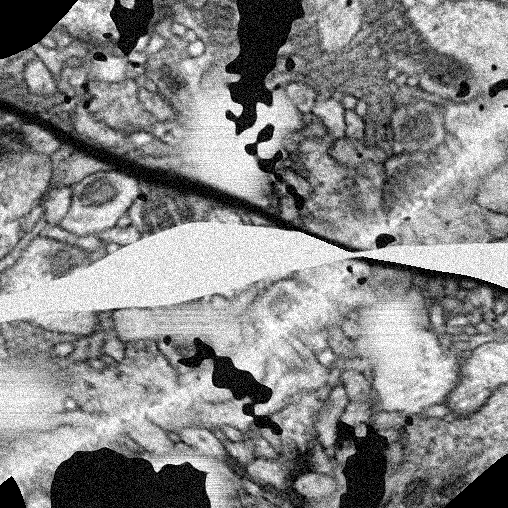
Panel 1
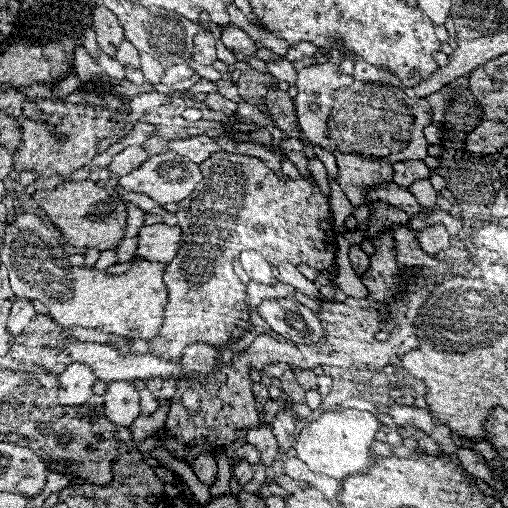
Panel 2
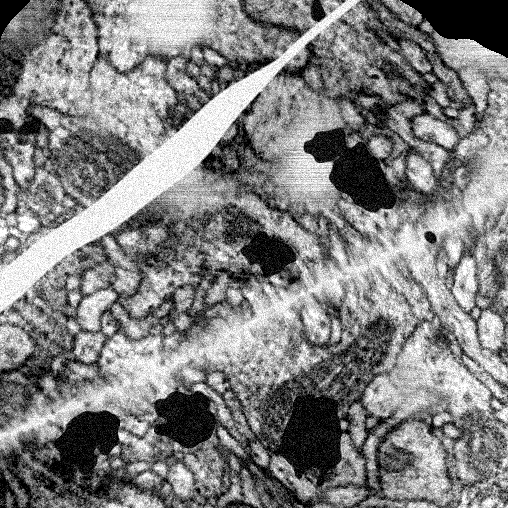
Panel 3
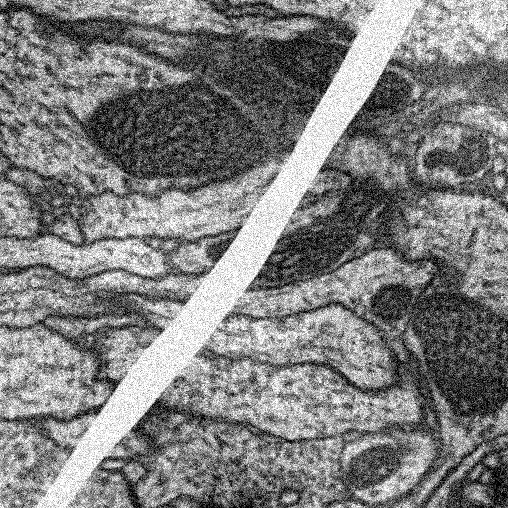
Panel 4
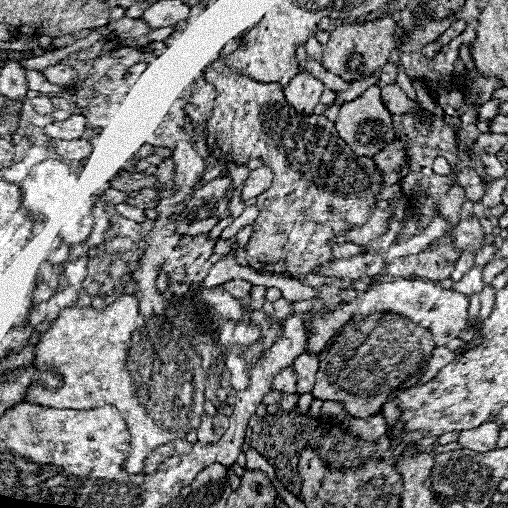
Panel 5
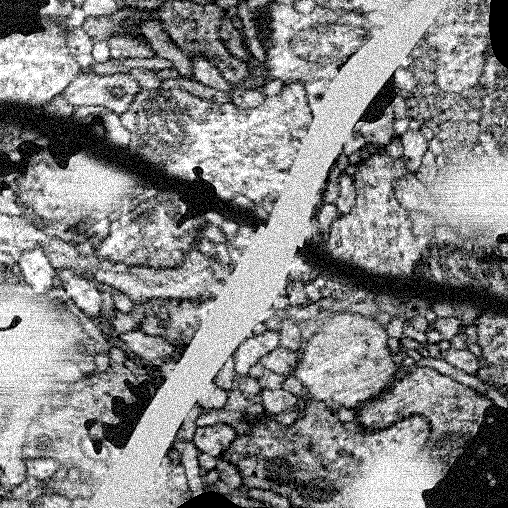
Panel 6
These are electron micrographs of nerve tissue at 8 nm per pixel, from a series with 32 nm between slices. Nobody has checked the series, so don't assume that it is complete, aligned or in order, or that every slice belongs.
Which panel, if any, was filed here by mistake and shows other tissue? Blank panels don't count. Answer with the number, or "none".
4

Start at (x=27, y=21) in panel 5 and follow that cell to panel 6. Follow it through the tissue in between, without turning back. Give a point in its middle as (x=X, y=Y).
(x=105, y=406)

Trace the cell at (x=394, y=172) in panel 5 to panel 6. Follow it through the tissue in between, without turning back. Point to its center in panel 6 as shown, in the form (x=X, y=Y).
(x=116, y=91)

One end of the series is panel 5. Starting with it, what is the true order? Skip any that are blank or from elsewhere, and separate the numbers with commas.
5, 2, 3, 1, 6

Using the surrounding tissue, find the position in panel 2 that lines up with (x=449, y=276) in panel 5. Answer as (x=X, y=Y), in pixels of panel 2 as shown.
(x=285, y=92)

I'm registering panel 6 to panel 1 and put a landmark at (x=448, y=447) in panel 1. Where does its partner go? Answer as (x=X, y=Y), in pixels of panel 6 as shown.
(x=328, y=455)

